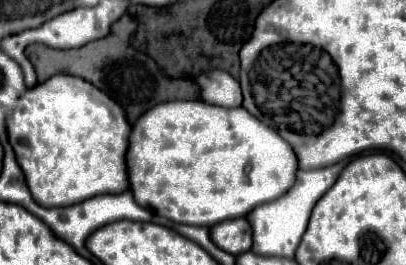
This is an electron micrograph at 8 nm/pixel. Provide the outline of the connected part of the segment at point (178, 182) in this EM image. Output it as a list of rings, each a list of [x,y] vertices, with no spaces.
[[[173,100],[153,106],[133,124],[127,166],[137,204],[173,222],[213,226],[229,218],[245,216],[259,204],[267,204],[289,192],[291,184],[295,184],[299,160],[295,160],[287,140],[261,120],[255,120],[243,106],[223,108],[203,100]]]

